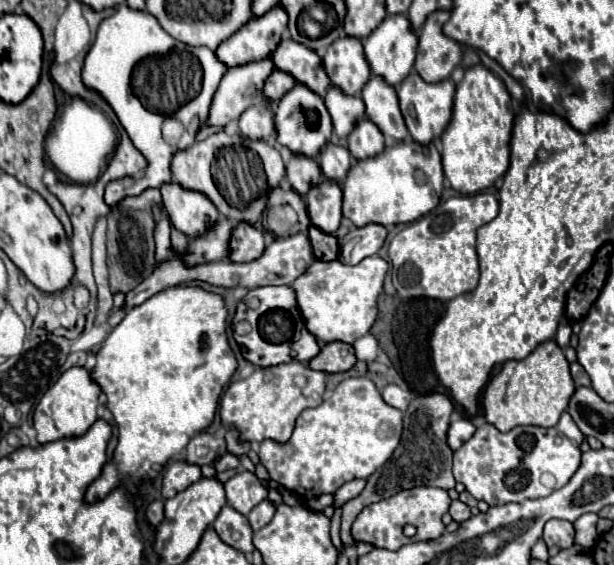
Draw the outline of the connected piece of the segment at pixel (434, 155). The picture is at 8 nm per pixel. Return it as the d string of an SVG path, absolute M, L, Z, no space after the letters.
M402 141L388 145L380 155L362 159L348 171L348 177L342 187L342 215L356 227L364 227L368 223L412 223L420 215L432 211L436 203L440 203L442 181L442 161L434 143L420 145L416 141Z

